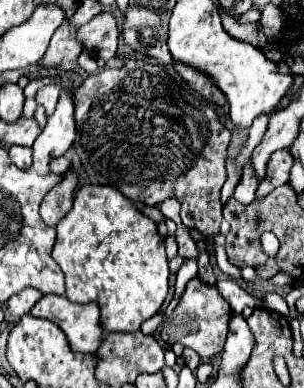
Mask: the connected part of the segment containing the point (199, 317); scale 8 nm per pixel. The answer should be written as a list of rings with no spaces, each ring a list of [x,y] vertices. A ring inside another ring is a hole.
[[[193,278],[187,284],[181,304],[163,322],[161,340],[167,344],[181,342],[183,346],[195,350],[201,358],[213,358],[217,352],[223,350],[223,342],[229,332],[229,318],[231,318],[231,308],[225,302],[225,298],[219,294],[219,290],[215,286],[203,284],[199,278]]]

